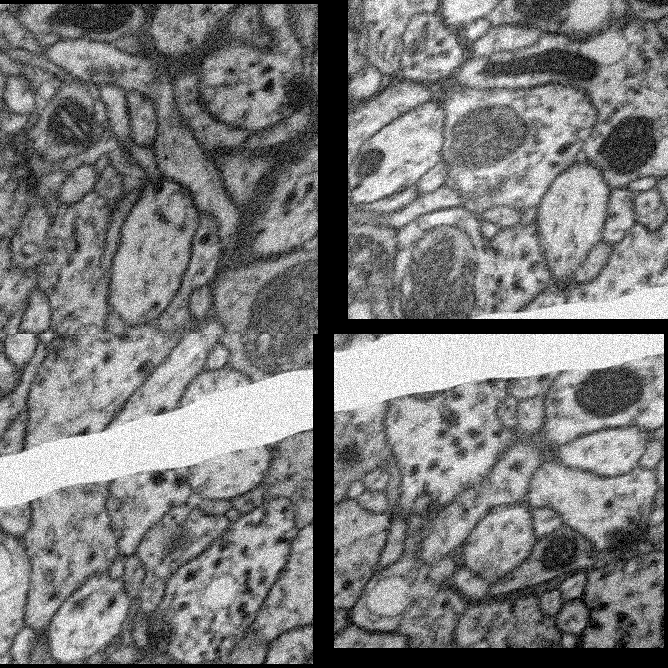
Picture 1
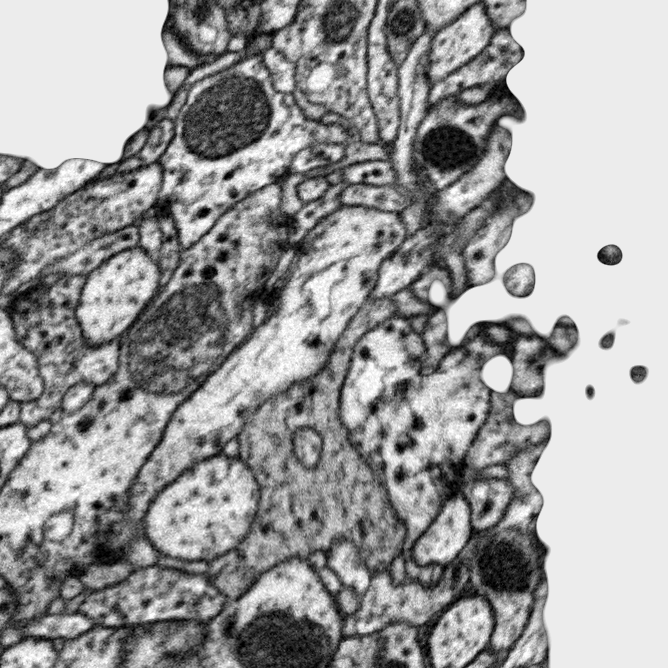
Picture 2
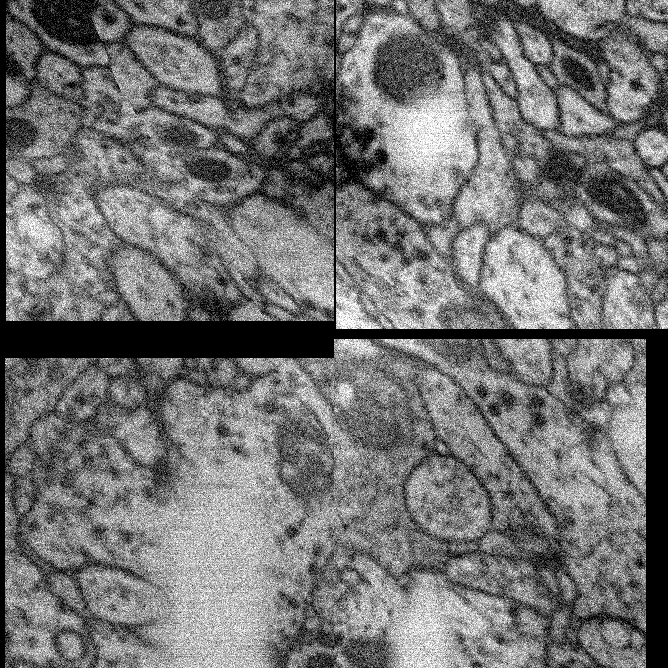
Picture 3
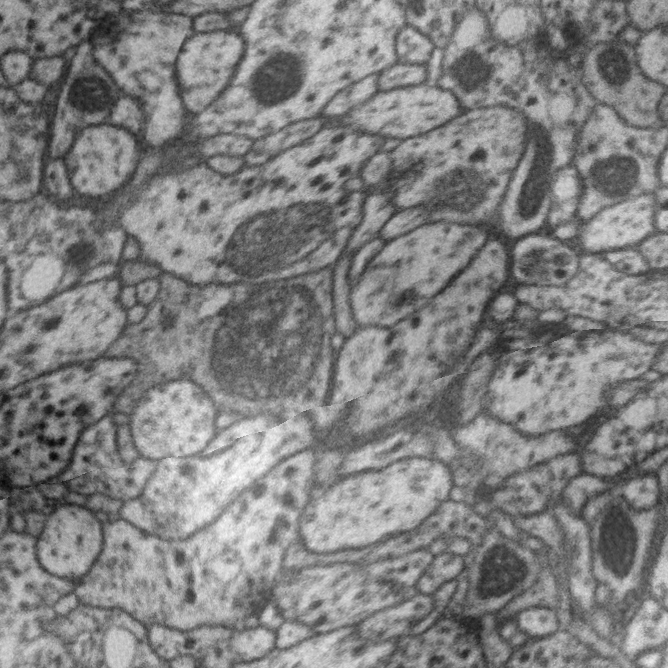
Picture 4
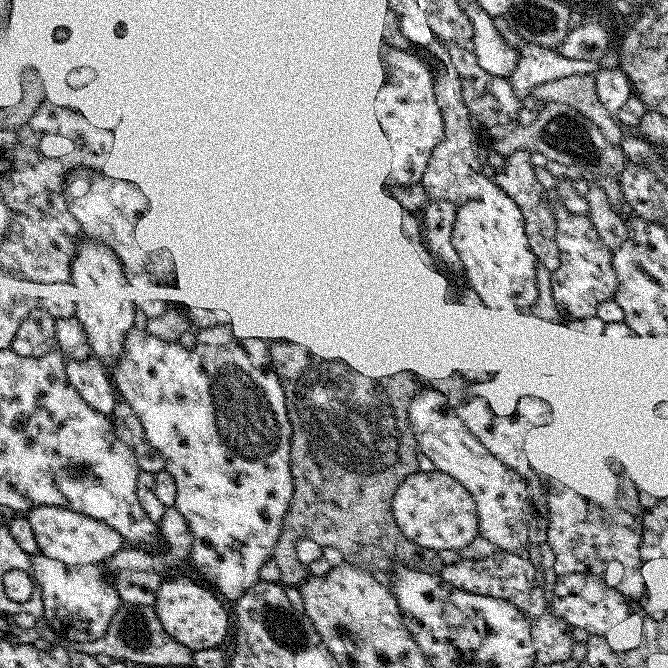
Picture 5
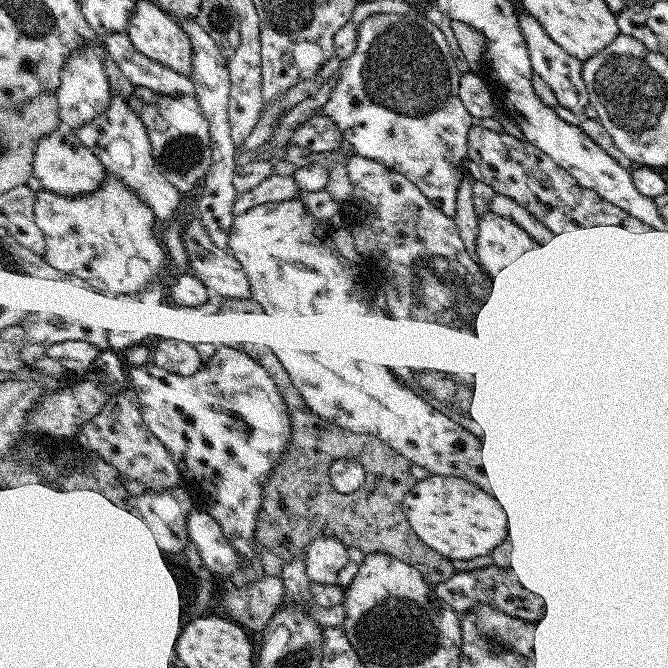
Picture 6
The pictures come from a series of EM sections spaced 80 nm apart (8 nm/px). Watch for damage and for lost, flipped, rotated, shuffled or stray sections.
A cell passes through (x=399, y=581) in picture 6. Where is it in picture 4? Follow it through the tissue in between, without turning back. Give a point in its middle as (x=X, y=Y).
(x=78, y=326)

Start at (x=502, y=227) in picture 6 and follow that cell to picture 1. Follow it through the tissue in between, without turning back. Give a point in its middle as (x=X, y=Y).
(x=156, y=240)

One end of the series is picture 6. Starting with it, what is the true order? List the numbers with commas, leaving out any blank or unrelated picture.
6, 2, 3, 5, 4, 1

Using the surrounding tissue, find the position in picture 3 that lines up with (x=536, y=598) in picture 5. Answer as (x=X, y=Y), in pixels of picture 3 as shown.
(x=556, y=632)

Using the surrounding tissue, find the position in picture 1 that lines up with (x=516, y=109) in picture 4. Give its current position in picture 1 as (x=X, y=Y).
(x=598, y=94)

